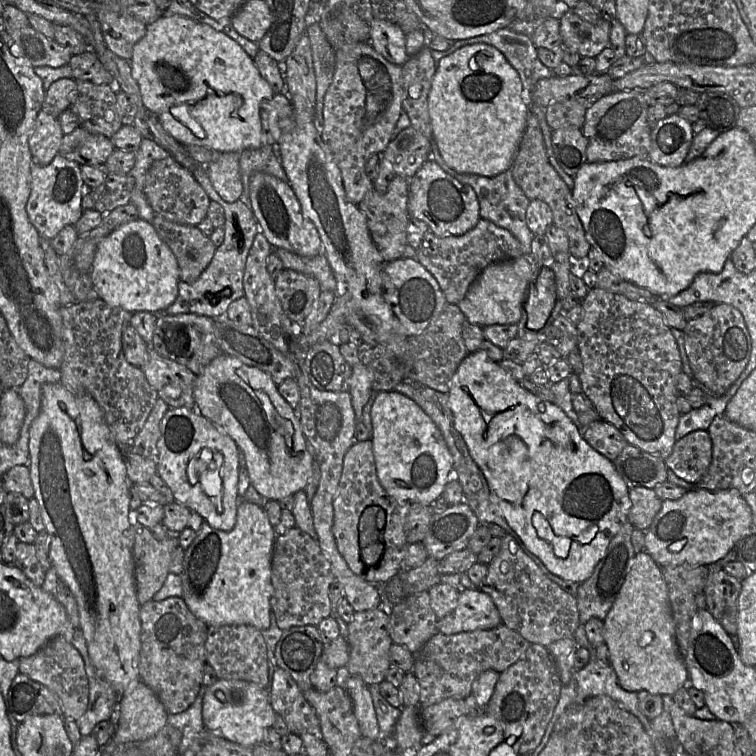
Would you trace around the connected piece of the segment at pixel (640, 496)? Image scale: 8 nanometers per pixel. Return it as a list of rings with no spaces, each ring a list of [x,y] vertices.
[[[646,487],[629,488],[631,508],[628,522],[635,529],[646,531],[662,507],[662,500],[655,491]]]

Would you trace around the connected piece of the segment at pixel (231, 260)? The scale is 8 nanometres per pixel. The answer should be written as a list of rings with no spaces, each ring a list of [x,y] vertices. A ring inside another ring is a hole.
[[[197,165],[190,171],[210,200],[217,202],[224,210],[224,241],[216,248],[214,257],[200,277],[192,283],[180,280],[178,283],[178,295],[175,301],[163,313],[155,314],[177,315],[193,313],[213,319],[225,317],[230,303],[245,296],[243,276],[246,260],[254,238],[261,230],[249,205],[240,199],[236,202],[228,203],[220,197],[209,179],[206,166]]]

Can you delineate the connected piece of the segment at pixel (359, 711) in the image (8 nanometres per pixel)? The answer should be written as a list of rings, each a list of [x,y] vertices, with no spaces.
[[[350,675],[346,679],[345,689],[353,701],[362,737],[379,739],[380,729],[368,685],[359,676]]]

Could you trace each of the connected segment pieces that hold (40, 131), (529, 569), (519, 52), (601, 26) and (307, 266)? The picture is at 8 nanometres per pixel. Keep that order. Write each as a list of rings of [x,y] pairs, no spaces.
[[[42,109],[29,137],[32,162],[42,166],[50,164],[59,154],[63,136],[59,117]]]
[[[507,533],[478,589],[491,597],[503,625],[518,632],[531,644],[548,647],[557,640],[572,637],[580,624],[576,597],[550,580]]]
[[[506,27],[490,34],[453,41],[445,51],[431,50],[437,65],[441,58],[452,54],[457,49],[471,44],[485,43],[494,46],[503,53],[507,61],[518,72],[523,85],[522,97],[530,110],[530,96],[536,83],[543,78],[554,76],[552,69],[545,66],[538,57],[538,48],[531,38]]]
[[[566,11],[559,21],[562,46],[577,51],[582,57],[595,58],[604,48],[610,47],[611,23],[609,21],[602,18],[596,23],[589,23],[572,11]]]
[[[273,248],[272,251],[281,259],[285,269],[295,270],[316,278],[320,284],[321,291],[332,291],[335,296],[340,296],[347,292],[345,286],[341,284],[331,269],[325,255],[303,257],[284,248]]]

